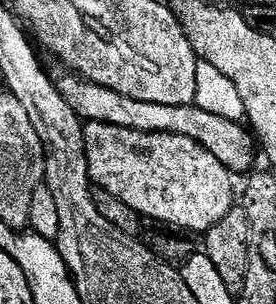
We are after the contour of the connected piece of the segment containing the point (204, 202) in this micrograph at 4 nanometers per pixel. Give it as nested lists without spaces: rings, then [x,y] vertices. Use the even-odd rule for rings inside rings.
[[[86,122],[84,140],[93,185],[112,192],[116,200],[124,200],[143,219],[155,218],[155,223],[182,232],[205,232],[235,209],[235,175],[212,152],[200,148],[196,140],[188,140],[188,136],[136,132],[112,124]]]

